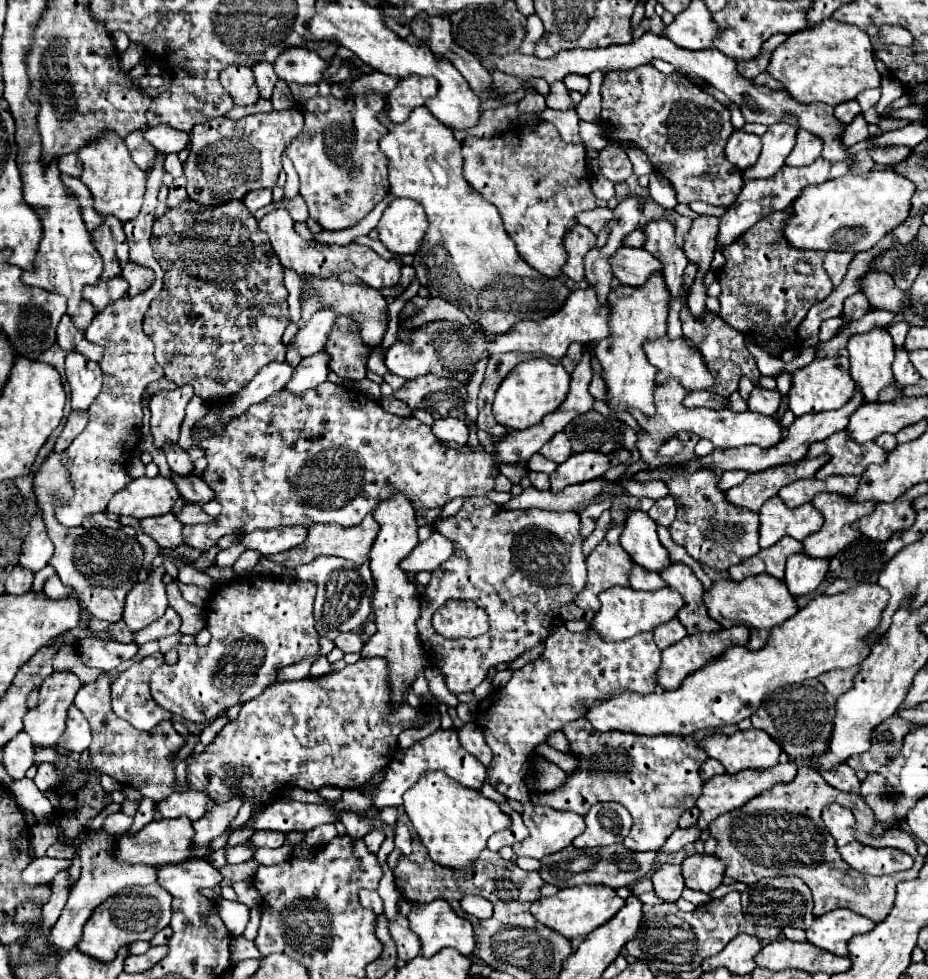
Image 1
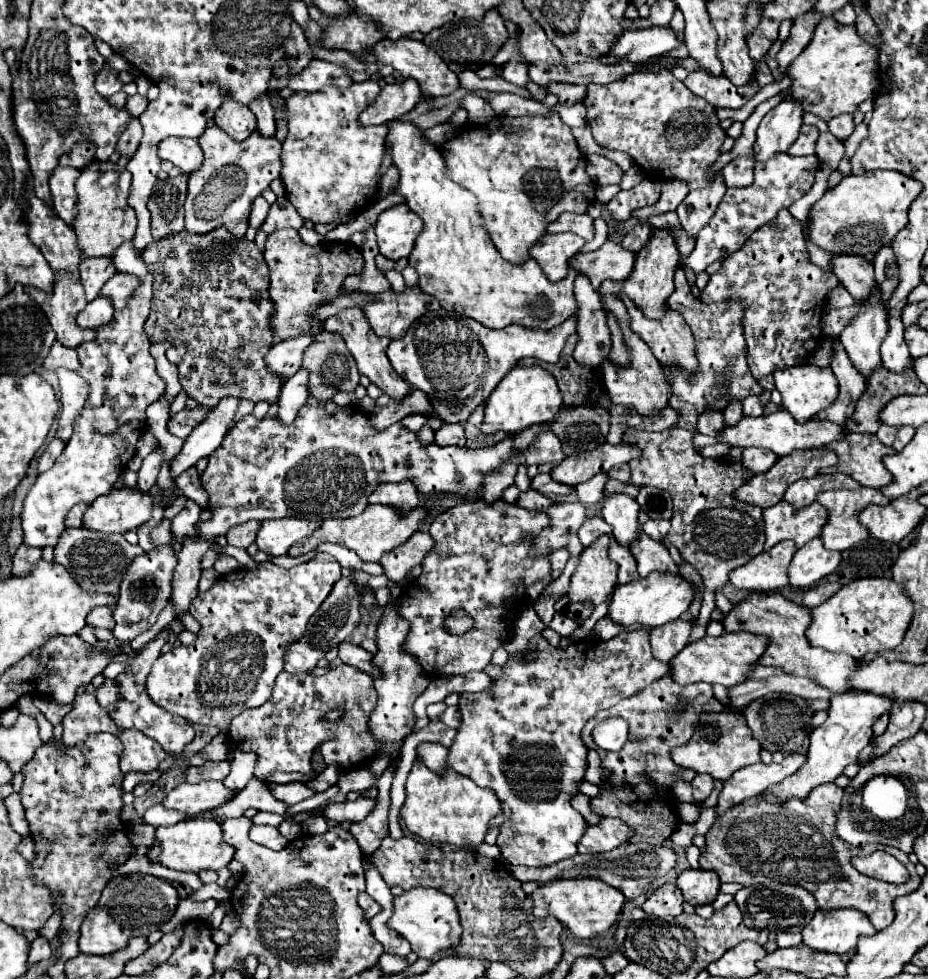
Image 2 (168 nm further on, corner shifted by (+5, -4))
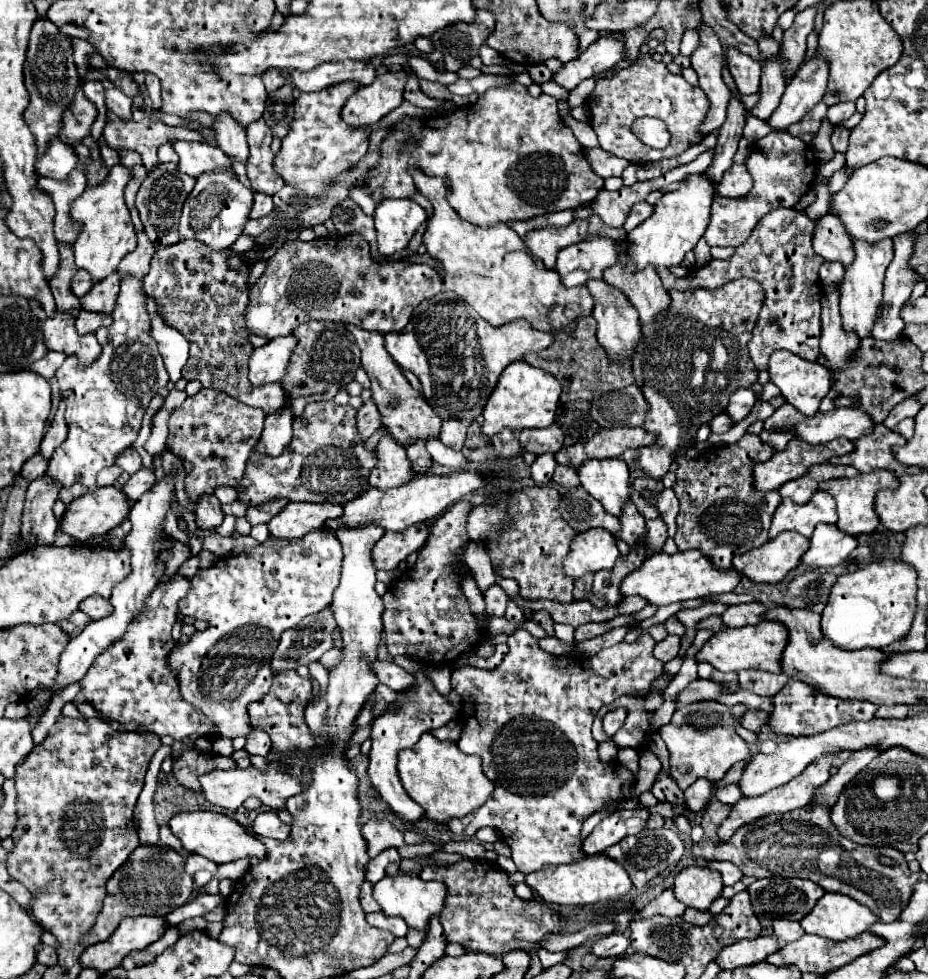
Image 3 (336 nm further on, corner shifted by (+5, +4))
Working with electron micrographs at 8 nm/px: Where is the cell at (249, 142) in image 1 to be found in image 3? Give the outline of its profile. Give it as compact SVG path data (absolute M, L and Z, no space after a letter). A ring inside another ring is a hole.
M214 170L214 174L202 174L202 178L196 178L196 186L184 202L178 226L180 238L200 240L212 250L230 248L238 240L238 236L242 234L242 226L250 218L248 214L252 202L254 202L252 190L238 180L238 174L226 174L226 170Z

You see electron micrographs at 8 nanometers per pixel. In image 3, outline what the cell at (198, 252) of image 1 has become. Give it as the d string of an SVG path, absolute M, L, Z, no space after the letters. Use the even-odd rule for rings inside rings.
M186 240L156 250L144 278L144 292L156 302L162 320L182 332L190 342L190 358L182 370L184 380L198 380L202 388L222 390L248 406L258 406L266 414L274 414L284 406L282 384L254 386L246 374L254 350L248 340L250 330L246 330L244 322L250 292L248 276L250 266L242 254L230 248L218 252L206 250L198 242Z

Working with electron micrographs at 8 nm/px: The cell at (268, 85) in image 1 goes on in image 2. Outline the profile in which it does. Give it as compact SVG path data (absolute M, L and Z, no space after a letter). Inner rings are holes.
M258 98L250 104L250 110L256 116L256 130L266 138L274 136L276 134L276 122L274 122L274 110L270 106L270 100Z

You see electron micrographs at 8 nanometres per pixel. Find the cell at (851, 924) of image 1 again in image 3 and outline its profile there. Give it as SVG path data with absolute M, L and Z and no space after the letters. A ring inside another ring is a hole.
M824 894L822 902L818 902L818 906L814 906L814 910L810 910L800 924L808 934L842 942L850 936L862 934L876 920L878 916L850 896Z

